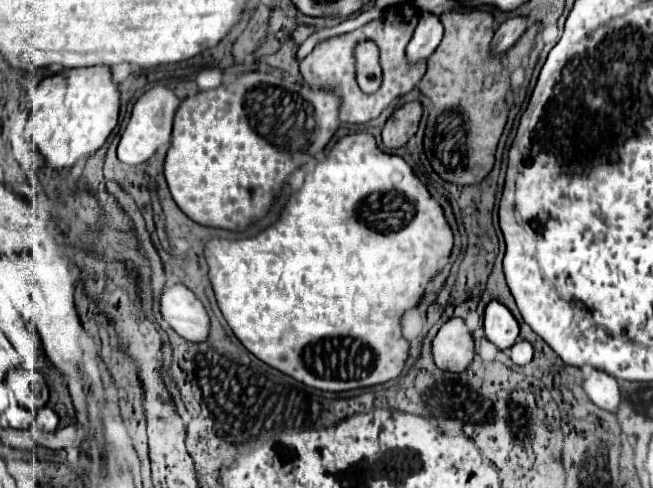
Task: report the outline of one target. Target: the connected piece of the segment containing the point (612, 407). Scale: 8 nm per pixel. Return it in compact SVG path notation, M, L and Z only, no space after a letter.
M590 371L584 379L584 391L586 395L600 407L610 413L618 411L620 403L620 385L614 377L610 377L604 371Z

